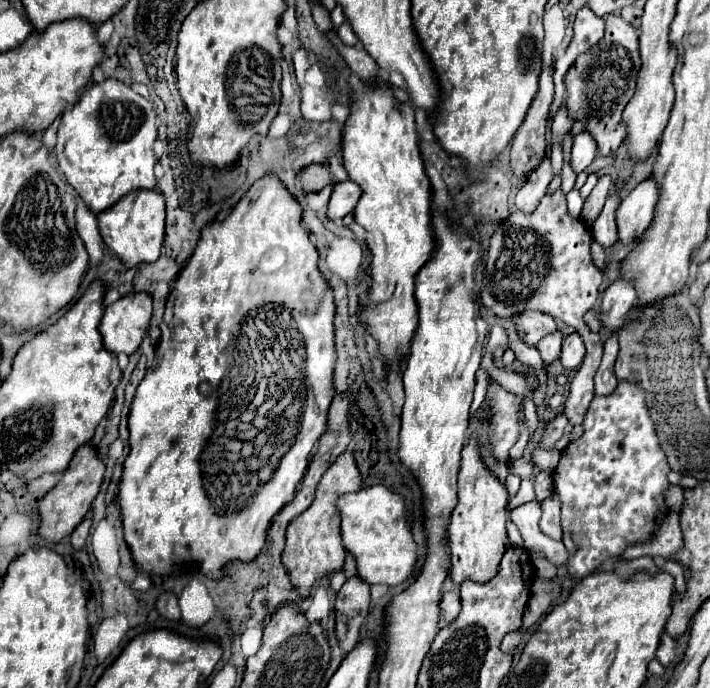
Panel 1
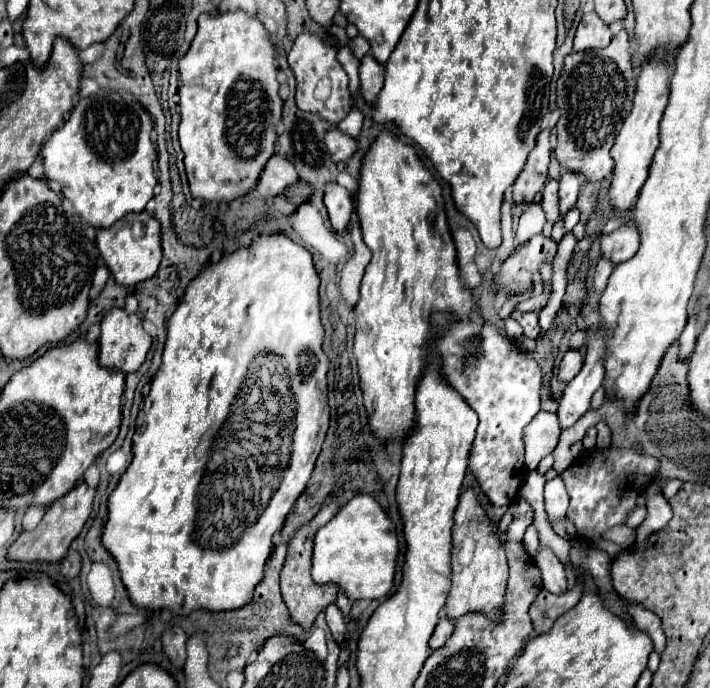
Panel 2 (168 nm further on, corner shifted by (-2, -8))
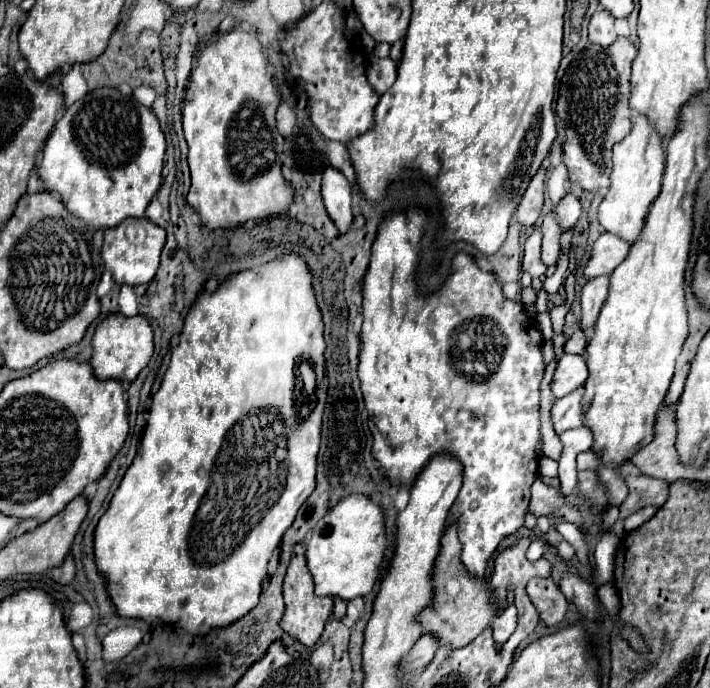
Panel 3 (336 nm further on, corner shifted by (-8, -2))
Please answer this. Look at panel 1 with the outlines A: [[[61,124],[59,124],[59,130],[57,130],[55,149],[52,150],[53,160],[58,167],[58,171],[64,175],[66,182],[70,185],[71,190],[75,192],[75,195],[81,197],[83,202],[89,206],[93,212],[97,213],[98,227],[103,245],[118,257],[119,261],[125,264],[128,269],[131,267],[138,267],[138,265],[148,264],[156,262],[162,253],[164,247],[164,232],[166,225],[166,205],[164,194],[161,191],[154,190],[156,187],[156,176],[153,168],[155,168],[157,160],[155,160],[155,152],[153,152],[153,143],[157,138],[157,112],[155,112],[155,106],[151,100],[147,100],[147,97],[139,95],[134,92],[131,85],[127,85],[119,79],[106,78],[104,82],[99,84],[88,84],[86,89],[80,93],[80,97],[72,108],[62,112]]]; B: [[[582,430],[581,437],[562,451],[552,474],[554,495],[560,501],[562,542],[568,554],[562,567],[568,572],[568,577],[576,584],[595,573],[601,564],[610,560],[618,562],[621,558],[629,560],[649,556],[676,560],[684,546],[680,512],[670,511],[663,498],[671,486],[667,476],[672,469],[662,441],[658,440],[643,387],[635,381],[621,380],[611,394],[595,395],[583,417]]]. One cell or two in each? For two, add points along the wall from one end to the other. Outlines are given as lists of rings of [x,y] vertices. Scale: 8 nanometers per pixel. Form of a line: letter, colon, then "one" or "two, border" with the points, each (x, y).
A: two, border (153, 189), (142, 187), (133, 189), (97, 213)
B: two, border (669, 510), (654, 535), (647, 542), (630, 545), (622, 553), (622, 557)

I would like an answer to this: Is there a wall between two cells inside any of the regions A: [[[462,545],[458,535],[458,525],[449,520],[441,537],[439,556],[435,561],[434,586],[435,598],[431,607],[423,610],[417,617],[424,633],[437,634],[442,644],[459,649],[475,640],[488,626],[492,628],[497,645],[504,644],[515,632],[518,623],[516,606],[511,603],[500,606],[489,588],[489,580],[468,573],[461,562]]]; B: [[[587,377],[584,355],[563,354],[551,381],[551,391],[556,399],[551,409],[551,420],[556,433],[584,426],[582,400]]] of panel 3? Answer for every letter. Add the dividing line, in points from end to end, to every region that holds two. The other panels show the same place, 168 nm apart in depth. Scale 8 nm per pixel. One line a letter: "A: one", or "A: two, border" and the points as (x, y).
A: one
B: two, border (583, 386), (579, 385), (556, 399)

